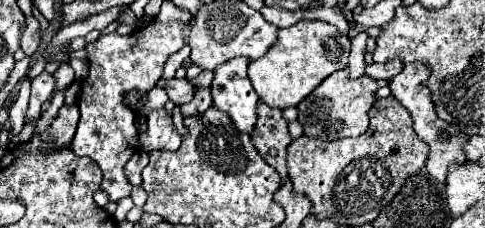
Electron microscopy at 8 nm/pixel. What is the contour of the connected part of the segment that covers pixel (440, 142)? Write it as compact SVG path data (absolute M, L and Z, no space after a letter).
M414 61L414 63L406 63L404 69L402 69L394 79L390 79L388 87L392 89L392 95L410 111L412 129L414 129L414 131L418 133L418 137L422 137L422 139L428 143L428 147L430 147L428 161L426 161L426 169L428 169L430 179L434 179L434 181L438 181L438 183L444 183L448 165L452 165L452 163L464 163L464 161L466 161L464 143L468 141L468 135L460 133L454 125L448 125L448 123L444 123L442 119L438 119L438 115L436 115L436 111L434 111L434 103L432 103L430 89L424 87L424 81L426 81L428 77L430 77L430 67L424 65L422 61Z

